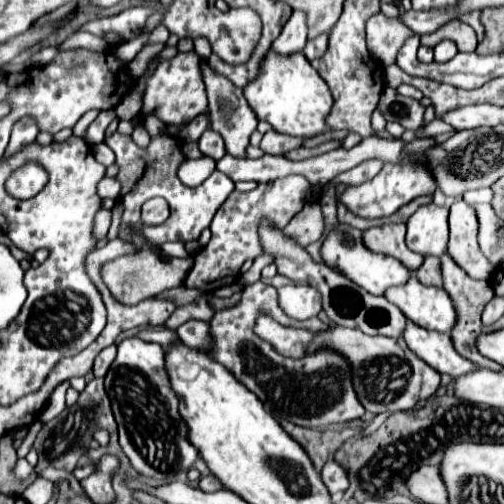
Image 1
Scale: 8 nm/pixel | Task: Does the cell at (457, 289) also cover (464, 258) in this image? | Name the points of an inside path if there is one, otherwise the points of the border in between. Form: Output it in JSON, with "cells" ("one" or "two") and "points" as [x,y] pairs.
{"cells":"two","points":[[447,251],[448,255],[455,261],[455,264],[457,264],[459,268],[462,268],[471,278],[477,280],[488,280],[491,282]]}

